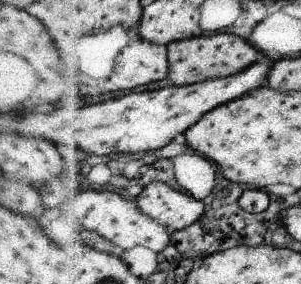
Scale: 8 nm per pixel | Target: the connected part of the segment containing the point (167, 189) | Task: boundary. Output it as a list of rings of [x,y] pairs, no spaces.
[[[164,182],[150,183],[138,199],[138,206],[171,233],[195,225],[205,215],[205,201],[181,193]]]

